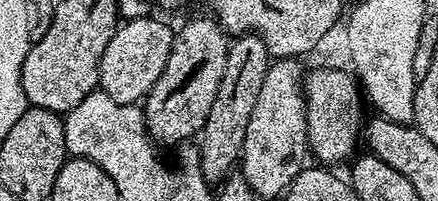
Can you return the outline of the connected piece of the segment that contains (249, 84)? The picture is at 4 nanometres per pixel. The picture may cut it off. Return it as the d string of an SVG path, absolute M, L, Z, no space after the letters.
M243 34L234 37L229 43L227 52L227 68L223 68L223 80L219 80L219 92L215 92L215 104L211 104L211 112L207 112L207 120L199 131L199 149L201 151L201 171L210 184L220 184L229 177L238 165L243 140L247 136L247 124L251 120L251 112L255 109L255 100L259 100L259 88L263 88L263 76L267 76L271 65L269 49L257 34Z

